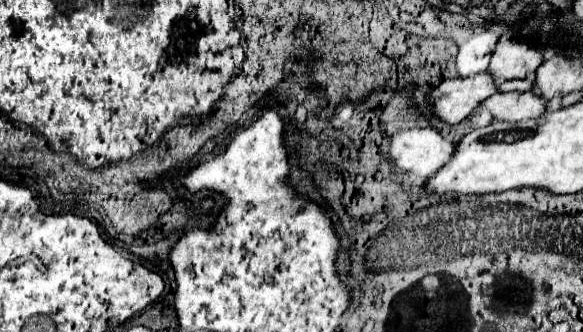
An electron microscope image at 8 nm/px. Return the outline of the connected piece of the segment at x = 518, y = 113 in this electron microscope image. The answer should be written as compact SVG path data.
M512 91L512 93L494 93L486 101L480 103L478 109L486 109L492 113L496 121L506 121L506 123L520 123L520 121L530 121L538 119L544 113L544 101L536 97L532 91Z

